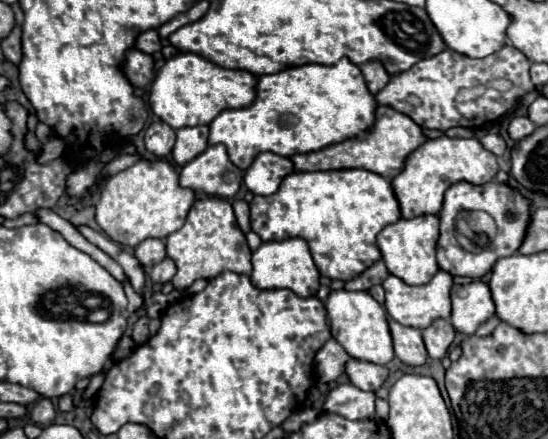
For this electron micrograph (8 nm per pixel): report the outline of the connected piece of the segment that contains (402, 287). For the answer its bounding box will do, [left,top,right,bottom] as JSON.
[383,270,453,328]

